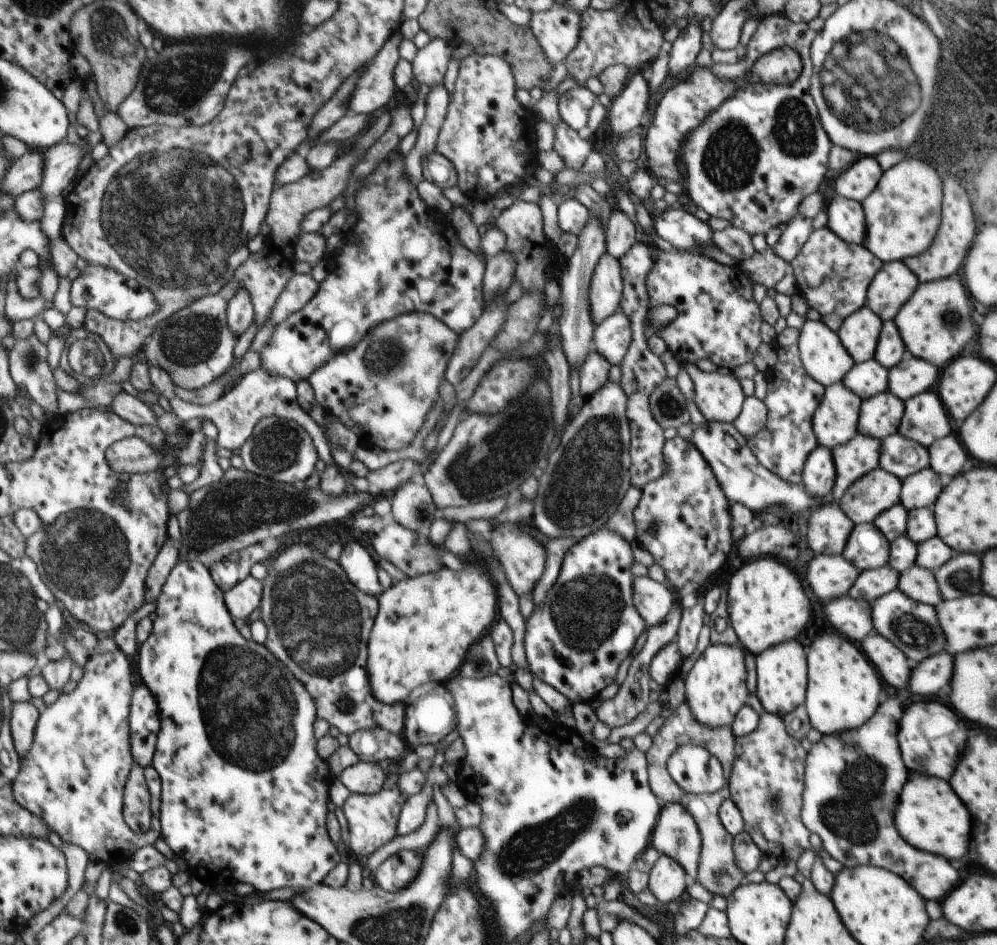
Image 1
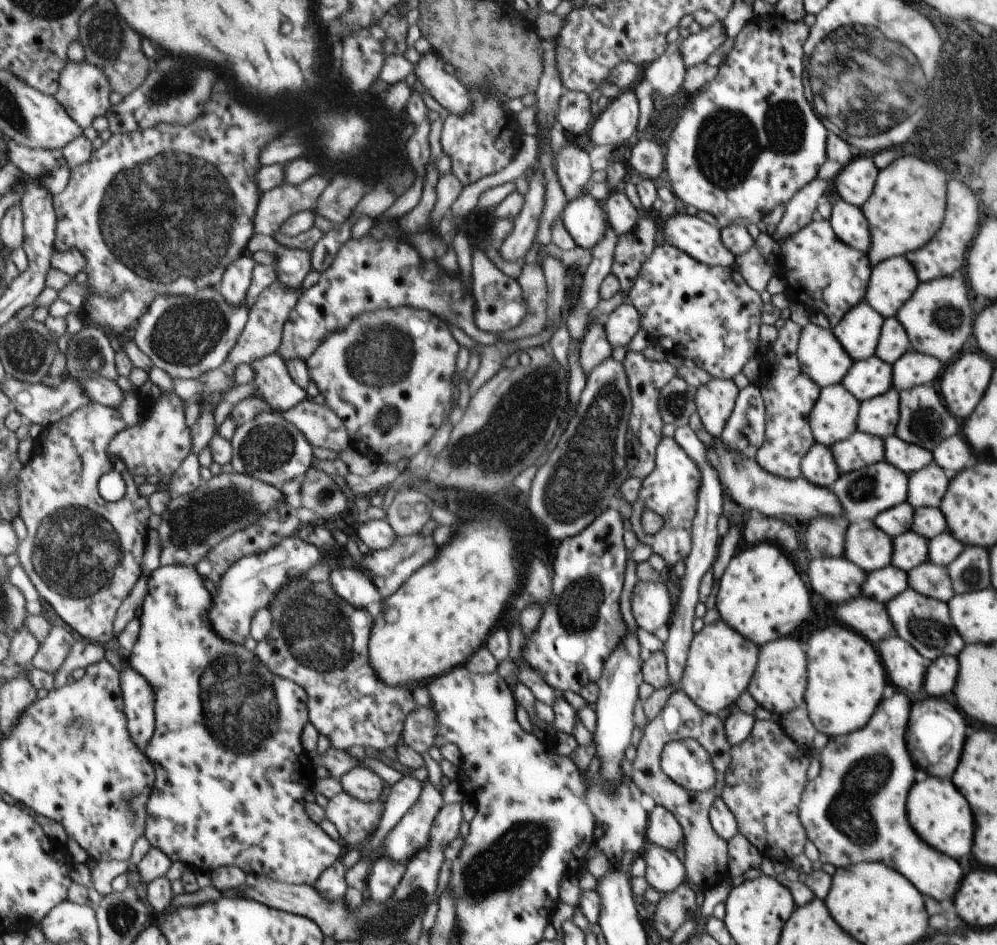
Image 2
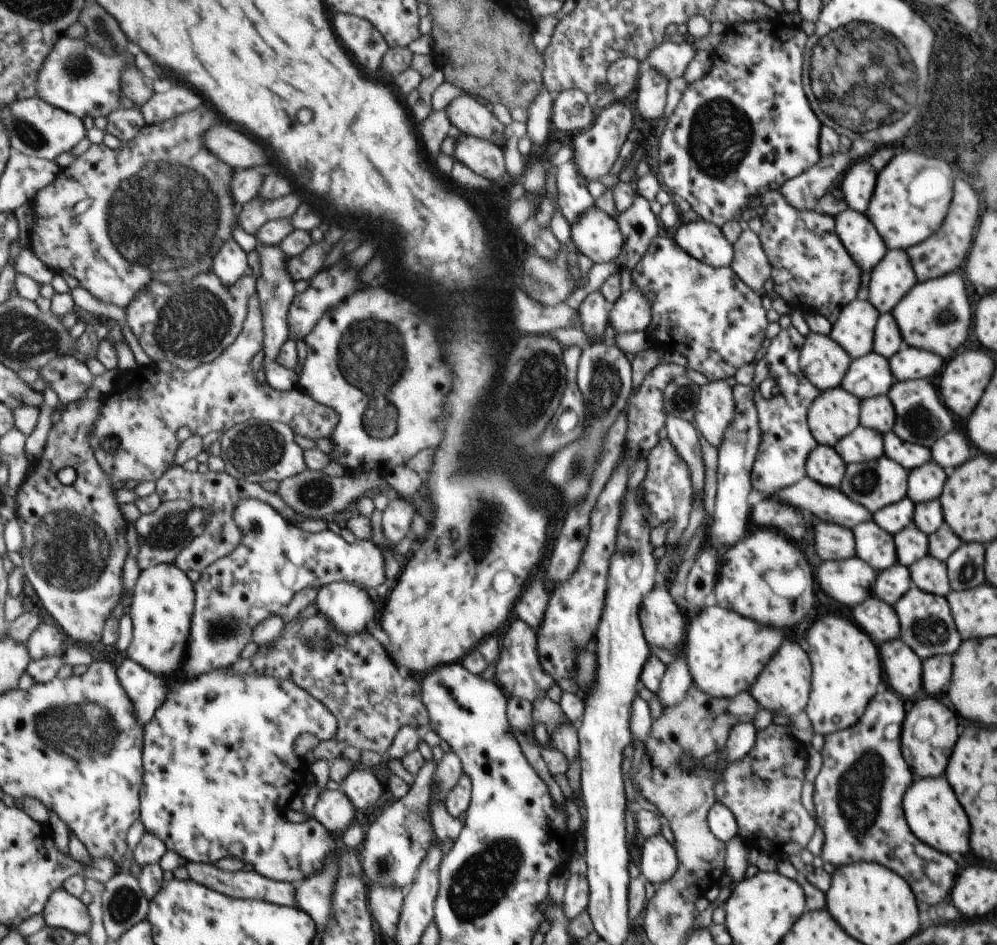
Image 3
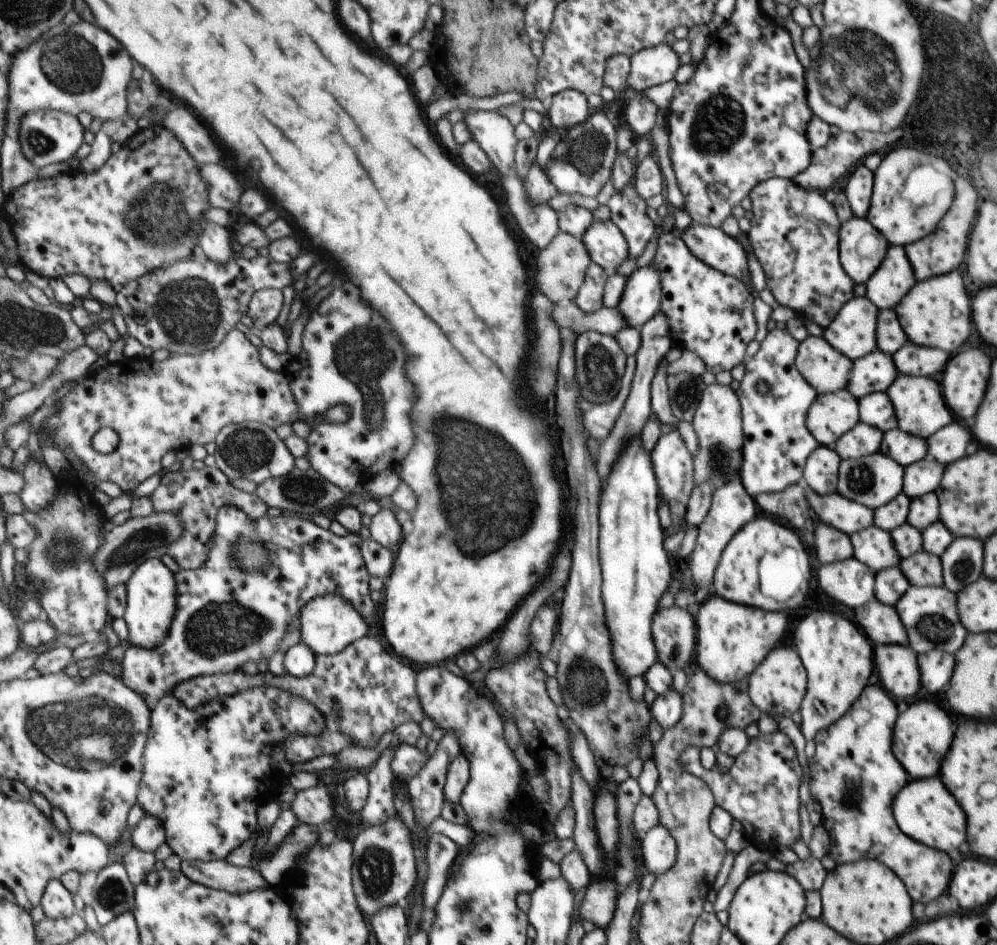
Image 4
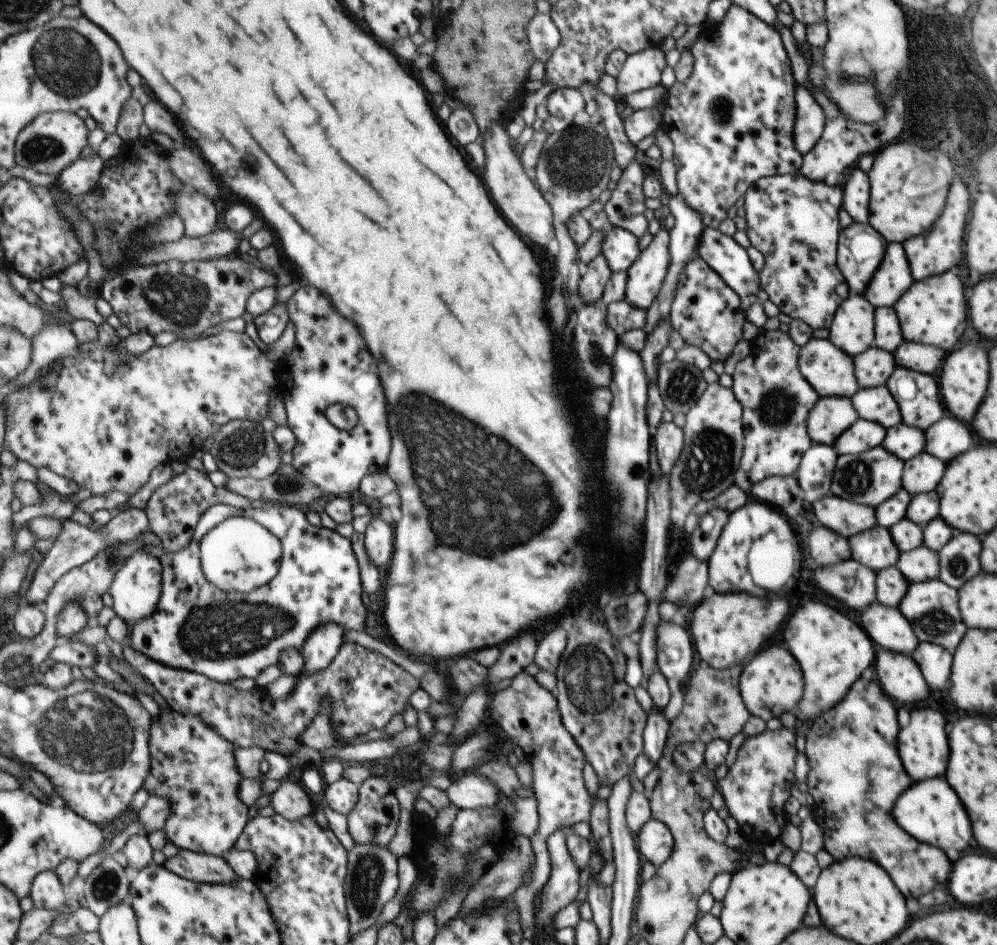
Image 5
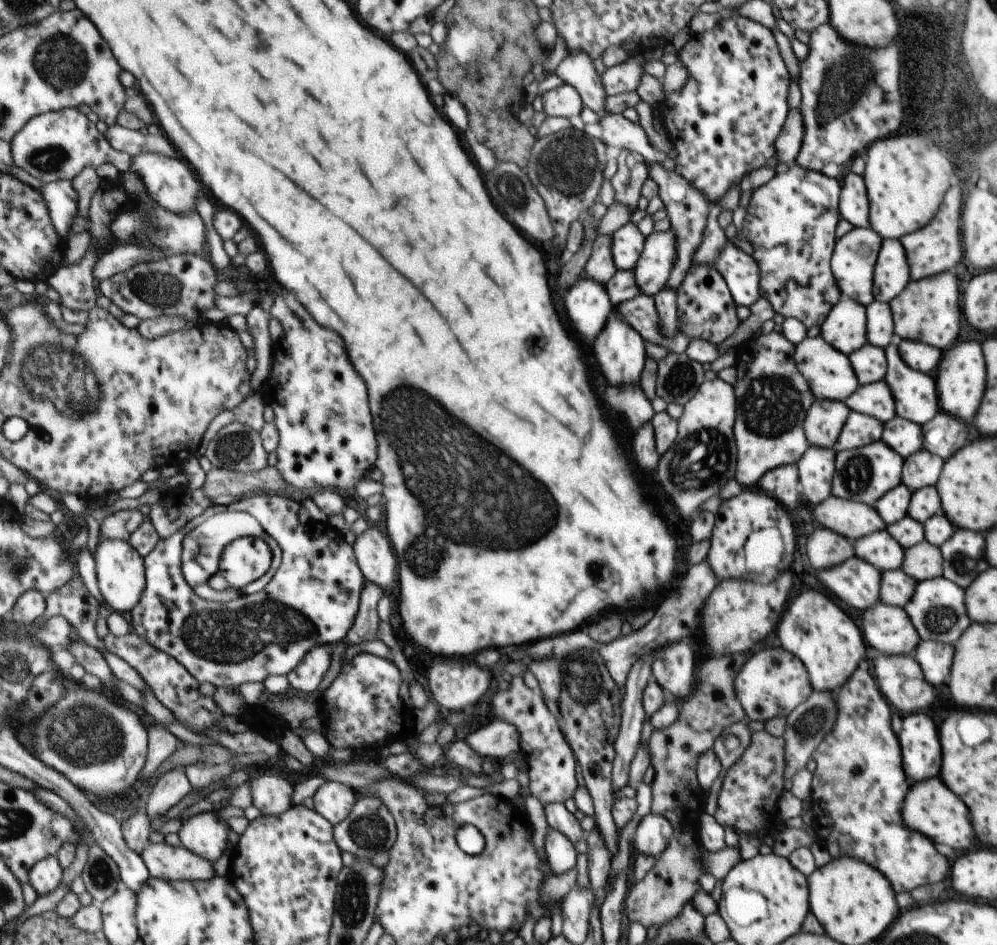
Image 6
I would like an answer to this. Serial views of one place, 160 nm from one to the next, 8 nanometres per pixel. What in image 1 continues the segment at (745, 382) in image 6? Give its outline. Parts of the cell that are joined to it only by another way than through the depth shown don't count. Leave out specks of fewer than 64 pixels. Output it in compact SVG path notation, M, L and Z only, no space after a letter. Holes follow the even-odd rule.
M785 327L773 342L777 362L764 373L766 395L762 400L766 406L766 424L752 445L756 459L769 472L777 475L788 484L801 483L802 468L807 455L817 445L811 432L811 414L821 400L824 385L815 382L803 368L797 348L798 330Z

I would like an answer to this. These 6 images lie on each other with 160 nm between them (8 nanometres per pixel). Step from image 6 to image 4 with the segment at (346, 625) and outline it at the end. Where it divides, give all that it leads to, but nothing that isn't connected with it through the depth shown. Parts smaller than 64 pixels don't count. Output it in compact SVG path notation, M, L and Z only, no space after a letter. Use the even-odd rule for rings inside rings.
M225 505L218 514L218 527L216 530L216 537L214 538L214 547L209 555L209 560L197 570L181 569L179 572L175 573L178 586L178 609L175 620L170 628L169 636L157 649L149 650L133 644L126 649L121 662L122 679L124 680L124 683L135 690L135 692L138 692L146 701L153 701L153 704L149 704L148 702L148 705L152 708L155 705L155 702L170 698L174 692L174 688L179 687L181 683L187 682L188 680L219 673L227 674L239 671L241 666L243 666L245 662L249 662L249 660L253 660L255 664L259 662L259 660L263 660L263 658L266 658L268 661L268 659L279 650L279 646L281 646L281 642L283 642L283 636L285 636L285 632L287 632L287 626L289 626L295 618L301 618L302 611L309 602L323 595L335 594L344 596L353 603L353 606L357 608L357 612L360 612L360 615L364 617L365 622L368 623L369 620L371 620L371 614L373 614L373 602L371 602L371 598L369 598L369 582L367 582L367 580L369 580L370 574L365 568L365 563L360 553L361 543L362 539L359 538L357 533L350 533L344 537L336 536L331 530L325 530L316 526L315 522L313 522L310 517L302 516L301 514L283 512L279 517L265 515L259 518L259 520L253 520L242 508L235 505ZM241 539L257 541L270 552L272 561L266 568L266 571L252 573L245 570L236 561L234 545Z

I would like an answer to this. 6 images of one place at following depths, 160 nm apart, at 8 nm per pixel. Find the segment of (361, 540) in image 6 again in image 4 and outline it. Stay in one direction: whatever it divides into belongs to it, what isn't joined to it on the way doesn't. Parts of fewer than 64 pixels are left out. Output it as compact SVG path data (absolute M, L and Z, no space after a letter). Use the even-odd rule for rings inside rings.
M381 509L370 518L368 524L370 537L377 544L387 547L391 552L396 553L401 544L401 528L395 520L395 514L389 509Z

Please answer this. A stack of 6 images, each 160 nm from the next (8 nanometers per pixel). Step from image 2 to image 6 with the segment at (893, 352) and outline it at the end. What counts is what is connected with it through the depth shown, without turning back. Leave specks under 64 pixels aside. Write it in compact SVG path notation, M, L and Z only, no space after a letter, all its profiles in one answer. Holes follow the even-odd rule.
M872 301L868 309L868 341L870 345L884 349L895 336L888 303Z

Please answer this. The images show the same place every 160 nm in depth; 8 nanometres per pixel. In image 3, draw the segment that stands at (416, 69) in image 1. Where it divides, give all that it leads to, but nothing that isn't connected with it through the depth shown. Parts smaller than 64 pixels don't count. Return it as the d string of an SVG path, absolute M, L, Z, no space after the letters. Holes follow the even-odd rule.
M461 93L444 108L457 133L481 137L492 143L503 142L504 126L493 116L489 106L480 104L471 95Z

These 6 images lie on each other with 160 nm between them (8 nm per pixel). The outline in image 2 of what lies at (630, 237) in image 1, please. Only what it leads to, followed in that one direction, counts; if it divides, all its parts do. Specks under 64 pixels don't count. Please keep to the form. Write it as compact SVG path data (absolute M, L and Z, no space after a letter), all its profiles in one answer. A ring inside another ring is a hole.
M615 192L606 198L604 212L607 214L608 225L621 240L629 235L640 215L640 211L621 192Z

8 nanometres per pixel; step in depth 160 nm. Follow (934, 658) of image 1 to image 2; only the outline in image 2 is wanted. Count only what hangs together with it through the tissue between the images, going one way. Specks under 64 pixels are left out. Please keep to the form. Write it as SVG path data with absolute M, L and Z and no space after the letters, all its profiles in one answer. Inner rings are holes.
M938 656L935 660L930 661L926 670L923 692L927 692L927 696L943 697L952 690L957 673L956 656Z

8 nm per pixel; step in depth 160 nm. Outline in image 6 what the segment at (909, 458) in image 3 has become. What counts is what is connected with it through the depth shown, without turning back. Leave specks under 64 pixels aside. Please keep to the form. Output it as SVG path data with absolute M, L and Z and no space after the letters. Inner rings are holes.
M893 417L884 422L880 440L889 448L896 450L902 457L910 458L923 448L923 429L913 421Z

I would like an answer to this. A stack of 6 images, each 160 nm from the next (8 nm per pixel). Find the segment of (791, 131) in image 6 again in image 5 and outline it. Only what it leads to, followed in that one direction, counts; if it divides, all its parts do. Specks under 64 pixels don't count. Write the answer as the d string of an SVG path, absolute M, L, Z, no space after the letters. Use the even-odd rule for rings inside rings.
M795 82L794 101L796 113L792 128L792 139L797 152L809 152L821 136L826 118L821 107L813 100L806 86Z

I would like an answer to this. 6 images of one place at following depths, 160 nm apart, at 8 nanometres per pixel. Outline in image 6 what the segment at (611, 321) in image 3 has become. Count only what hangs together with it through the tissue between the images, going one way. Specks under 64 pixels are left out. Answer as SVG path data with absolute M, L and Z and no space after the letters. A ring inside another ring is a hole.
M670 228L644 237L643 254L632 268L640 294L652 298L667 286L676 259L677 240Z

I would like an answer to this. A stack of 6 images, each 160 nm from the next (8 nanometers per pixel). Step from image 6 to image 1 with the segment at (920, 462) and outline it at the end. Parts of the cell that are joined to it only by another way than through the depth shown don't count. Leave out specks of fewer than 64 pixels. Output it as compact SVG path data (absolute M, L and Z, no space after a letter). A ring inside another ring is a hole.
M929 467L921 469L903 480L899 503L907 511L931 507L939 498L944 484L943 478L935 470Z

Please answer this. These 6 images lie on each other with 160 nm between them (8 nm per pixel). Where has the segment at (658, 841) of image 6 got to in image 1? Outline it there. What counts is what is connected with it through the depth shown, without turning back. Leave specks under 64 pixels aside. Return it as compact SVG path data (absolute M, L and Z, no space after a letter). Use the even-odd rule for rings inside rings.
M659 855L648 873L647 890L657 902L669 907L684 894L686 874L679 862Z

